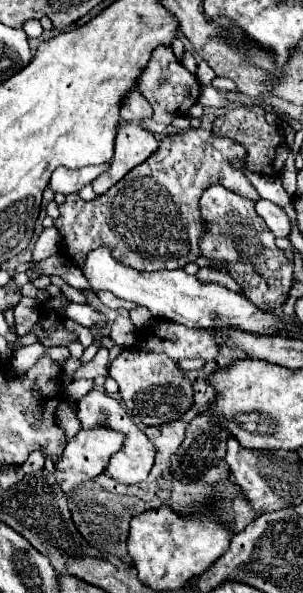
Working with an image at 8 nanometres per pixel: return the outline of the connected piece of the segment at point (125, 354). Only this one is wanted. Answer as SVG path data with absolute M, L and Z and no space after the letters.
M122 351L112 361L108 373L118 383L128 413L136 415L144 425L172 423L180 419L194 403L194 389L190 379L182 373L178 363L166 355L146 351Z

